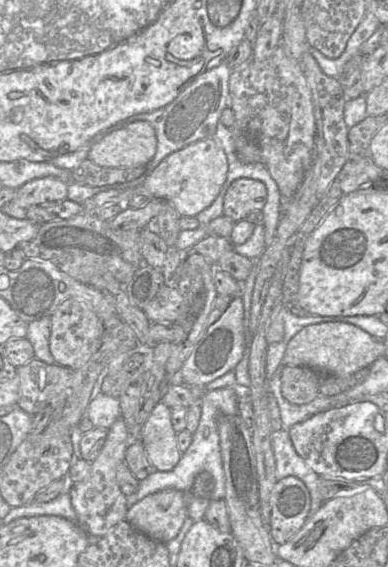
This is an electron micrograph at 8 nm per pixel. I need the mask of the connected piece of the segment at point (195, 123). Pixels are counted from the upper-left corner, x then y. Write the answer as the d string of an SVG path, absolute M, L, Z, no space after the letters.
M223 61L202 74L168 105L155 111L131 116L122 122L99 132L78 150L72 153L61 155L48 162L51 162L55 166L65 170L73 170L81 162L88 158L89 151L93 144L101 140L105 135L125 125L141 120L149 122L153 126L157 136L156 153L150 162L145 165L145 173L140 176L140 178L143 176L148 176L169 154L178 151L198 140L214 137L221 113L224 109L230 108L230 74L231 70L227 66L226 62Z

